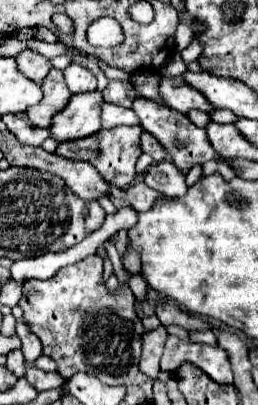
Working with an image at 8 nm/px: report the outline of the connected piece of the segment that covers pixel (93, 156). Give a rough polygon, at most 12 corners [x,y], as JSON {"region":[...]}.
{"region":[[141,127],[59,143],[57,155],[135,177]]}

